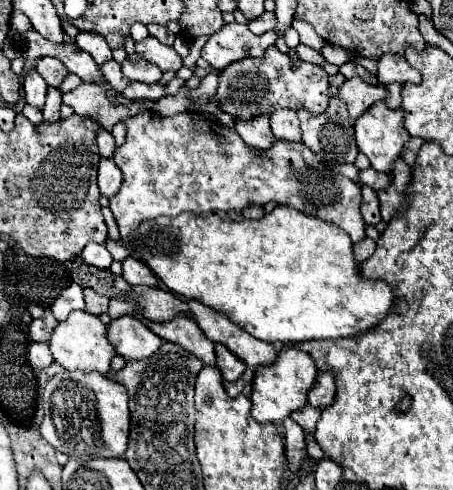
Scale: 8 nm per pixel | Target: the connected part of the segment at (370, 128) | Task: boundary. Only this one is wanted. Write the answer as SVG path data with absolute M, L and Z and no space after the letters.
M380 101L374 103L362 117L356 119L354 131L356 131L358 149L370 159L372 167L376 171L382 171L382 173L390 173L392 171L394 161L402 157L404 145L410 139L410 133L404 127L404 113L402 113L402 109L392 111L392 109L386 107L386 103L380 103Z

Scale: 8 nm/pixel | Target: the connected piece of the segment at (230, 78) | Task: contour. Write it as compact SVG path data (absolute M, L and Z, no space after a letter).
M268 47L266 53L258 59L244 59L228 65L220 71L220 85L218 85L218 99L226 113L236 117L256 117L262 113L272 115L280 107L300 109L308 107L312 113L322 113L330 101L330 83L328 75L322 67L306 63L306 61L292 61L286 53L278 51L276 47Z

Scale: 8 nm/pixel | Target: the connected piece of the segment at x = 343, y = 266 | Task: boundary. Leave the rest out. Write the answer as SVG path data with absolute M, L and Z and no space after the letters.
M276 207L272 213L266 213L266 217L262 217L260 221L228 221L228 219L220 219L218 215L194 215L194 213L182 213L178 217L158 217L158 219L152 219L152 221L146 221L146 223L140 223L140 229L136 231L136 237L134 237L134 243L124 243L124 241L118 241L118 243L112 243L110 239L106 241L106 247L110 251L110 255L114 257L114 261L124 261L126 257L142 257L146 265L150 265L150 269L164 281L164 285L186 297L186 299L198 299L222 313L226 313L238 327L242 327L244 331L248 331L250 335L258 337L260 341L268 341L268 343L300 343L300 341L310 341L310 339L340 339L340 337L356 337L364 331L370 331L372 327L380 325L384 321L384 317L388 315L390 307L394 305L394 299L396 299L396 289L386 283L386 281L380 281L380 279L364 279L362 273L360 273L360 265L356 263L354 259L354 247L352 247L352 241L350 237L338 227L338 225L332 225L332 223L326 223L322 219L314 219L314 217L308 217L292 207Z

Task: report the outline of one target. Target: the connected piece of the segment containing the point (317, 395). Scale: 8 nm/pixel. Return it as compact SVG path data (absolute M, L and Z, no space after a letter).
M330 371L318 373L316 383L308 391L308 403L314 405L314 407L318 407L318 409L324 409L324 407L328 407L328 403L332 403L334 391L336 391L336 379L334 379L334 375Z

